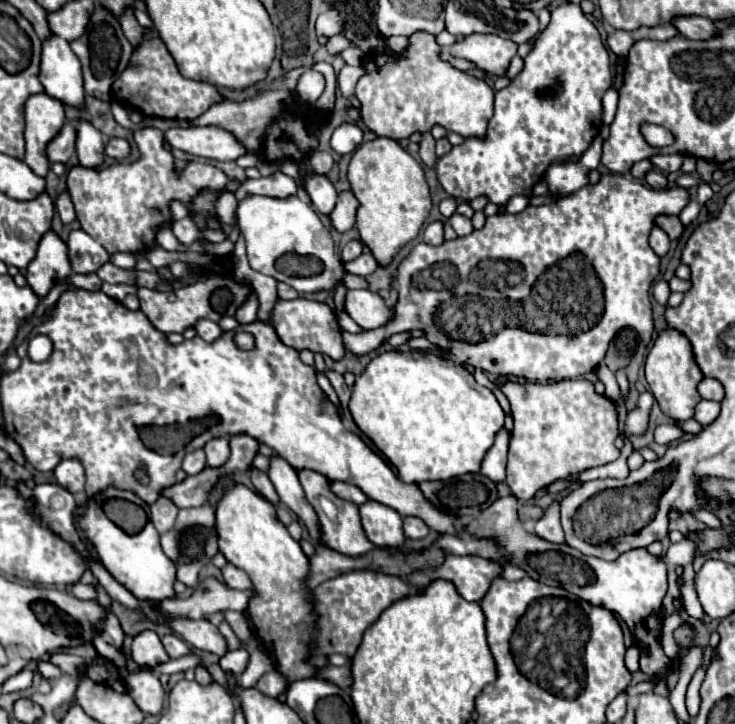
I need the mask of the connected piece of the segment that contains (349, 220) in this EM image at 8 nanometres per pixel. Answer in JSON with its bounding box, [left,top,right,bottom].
[329,190,359,232]

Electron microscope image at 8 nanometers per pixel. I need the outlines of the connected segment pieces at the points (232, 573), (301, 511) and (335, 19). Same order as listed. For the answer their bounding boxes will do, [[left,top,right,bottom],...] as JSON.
[[223,564,253,590],[269,454,319,542],[317,8,343,38]]

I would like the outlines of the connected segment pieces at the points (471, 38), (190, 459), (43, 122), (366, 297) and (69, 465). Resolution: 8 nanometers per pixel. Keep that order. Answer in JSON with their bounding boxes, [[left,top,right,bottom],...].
[[449,34,517,76],[183,448,207,474],[25,92,65,178],[345,290,391,330],[53,458,85,494]]

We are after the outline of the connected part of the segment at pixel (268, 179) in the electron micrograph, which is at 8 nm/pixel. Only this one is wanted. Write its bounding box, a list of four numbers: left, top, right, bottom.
[235,170,297,200]

